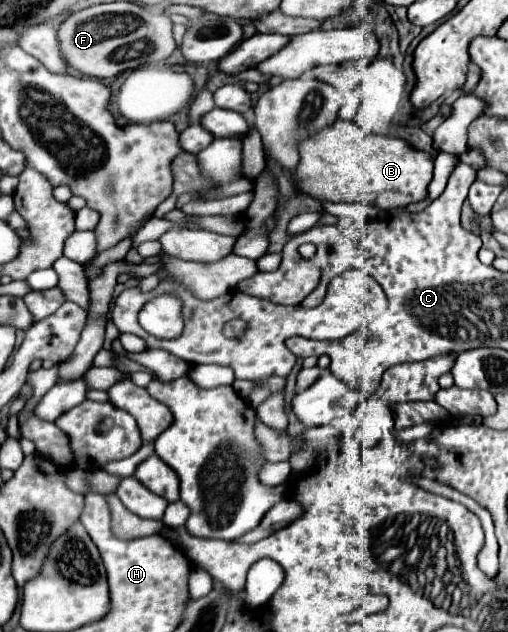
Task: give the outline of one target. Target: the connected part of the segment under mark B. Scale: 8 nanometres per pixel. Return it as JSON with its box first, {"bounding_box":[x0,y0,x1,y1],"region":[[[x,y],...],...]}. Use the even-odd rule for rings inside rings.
{"bounding_box":[295,119,433,211],"region":[[[337,119],[335,125],[303,139],[297,149],[301,157],[295,167],[295,185],[320,202],[373,203],[383,211],[393,211],[423,201],[433,177],[429,153],[413,149],[401,137],[367,133],[353,121]]]}

